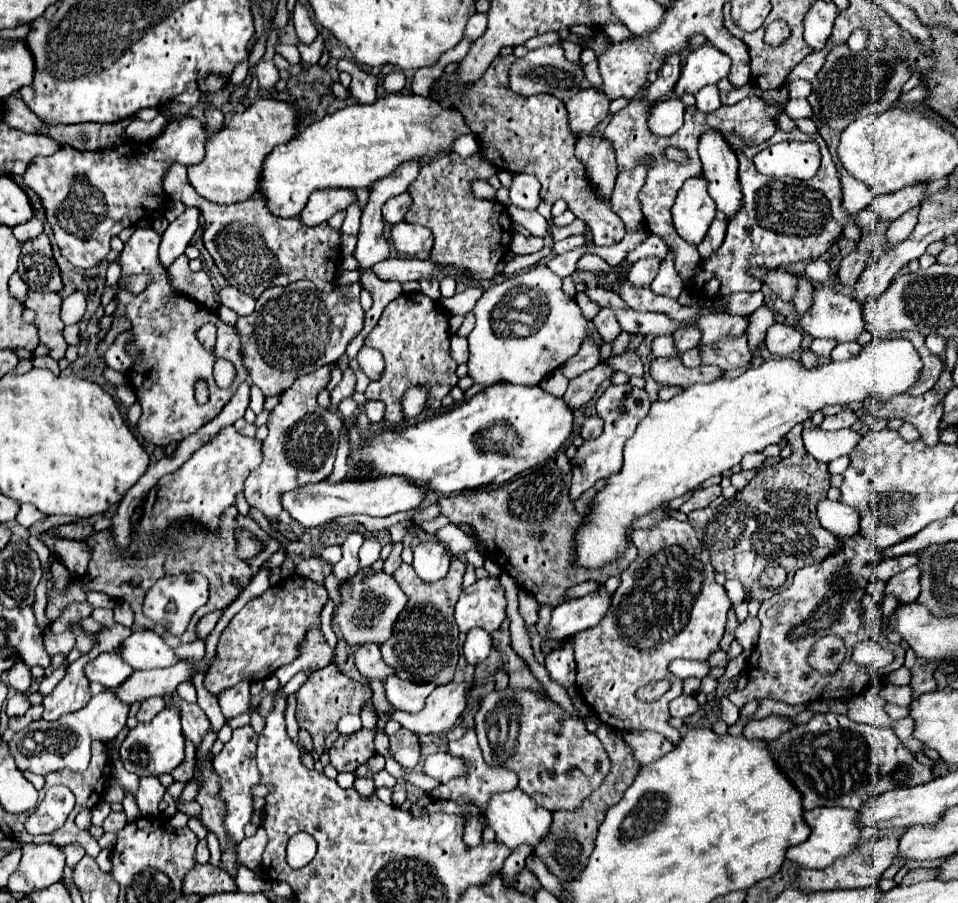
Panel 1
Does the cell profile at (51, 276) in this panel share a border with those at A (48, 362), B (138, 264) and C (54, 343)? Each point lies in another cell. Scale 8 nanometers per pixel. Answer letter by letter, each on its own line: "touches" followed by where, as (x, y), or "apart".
A: apart
B: apart
C: touches (45, 291)

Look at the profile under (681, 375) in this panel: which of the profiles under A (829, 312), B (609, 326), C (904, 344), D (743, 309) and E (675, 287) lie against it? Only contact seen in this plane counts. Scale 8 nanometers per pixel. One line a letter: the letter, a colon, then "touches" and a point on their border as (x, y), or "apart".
A: apart
B: apart
C: touches (703, 382)
D: apart
E: apart

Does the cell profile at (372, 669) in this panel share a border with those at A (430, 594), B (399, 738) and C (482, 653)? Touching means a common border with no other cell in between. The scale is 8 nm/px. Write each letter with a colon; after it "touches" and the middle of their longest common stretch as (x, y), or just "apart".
A: touches (384, 661)
B: apart
C: apart

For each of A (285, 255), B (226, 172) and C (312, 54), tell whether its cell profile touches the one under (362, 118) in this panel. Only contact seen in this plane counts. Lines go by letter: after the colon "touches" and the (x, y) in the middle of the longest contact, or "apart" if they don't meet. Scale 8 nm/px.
A: touches (288, 217)
B: touches (267, 155)
C: apart

